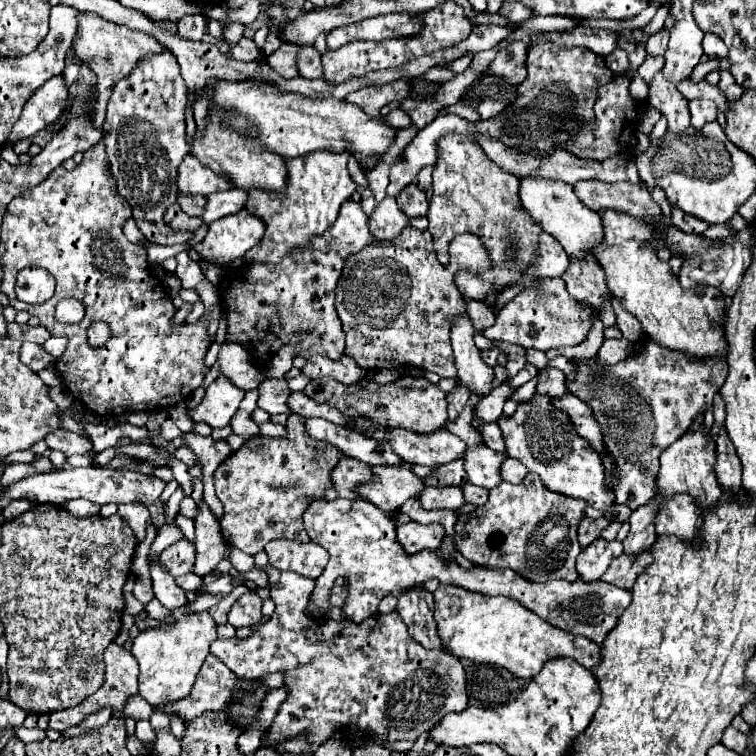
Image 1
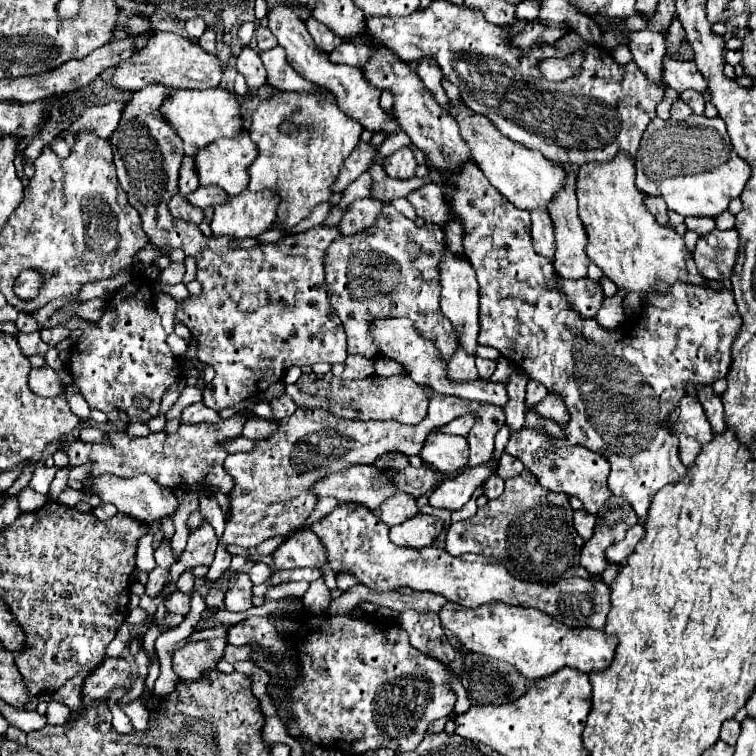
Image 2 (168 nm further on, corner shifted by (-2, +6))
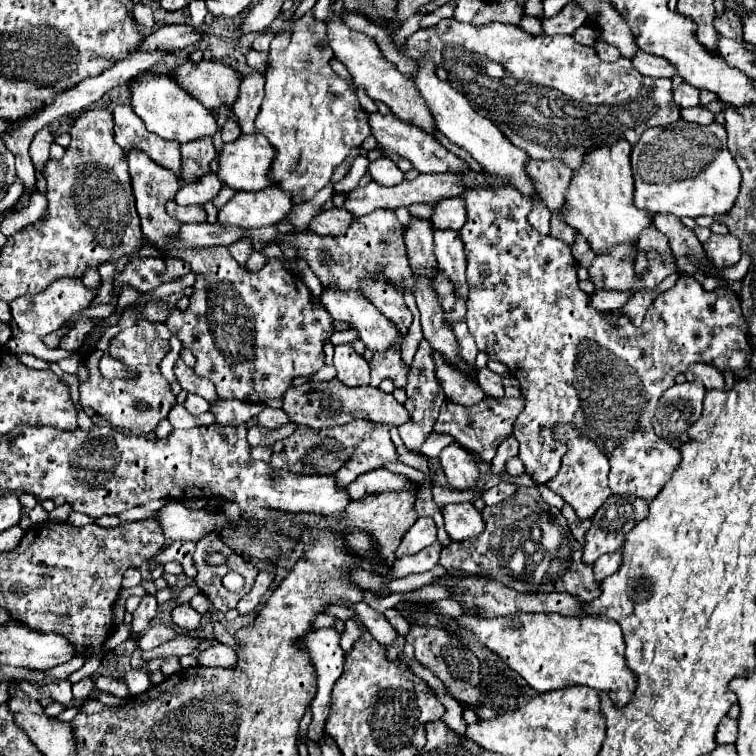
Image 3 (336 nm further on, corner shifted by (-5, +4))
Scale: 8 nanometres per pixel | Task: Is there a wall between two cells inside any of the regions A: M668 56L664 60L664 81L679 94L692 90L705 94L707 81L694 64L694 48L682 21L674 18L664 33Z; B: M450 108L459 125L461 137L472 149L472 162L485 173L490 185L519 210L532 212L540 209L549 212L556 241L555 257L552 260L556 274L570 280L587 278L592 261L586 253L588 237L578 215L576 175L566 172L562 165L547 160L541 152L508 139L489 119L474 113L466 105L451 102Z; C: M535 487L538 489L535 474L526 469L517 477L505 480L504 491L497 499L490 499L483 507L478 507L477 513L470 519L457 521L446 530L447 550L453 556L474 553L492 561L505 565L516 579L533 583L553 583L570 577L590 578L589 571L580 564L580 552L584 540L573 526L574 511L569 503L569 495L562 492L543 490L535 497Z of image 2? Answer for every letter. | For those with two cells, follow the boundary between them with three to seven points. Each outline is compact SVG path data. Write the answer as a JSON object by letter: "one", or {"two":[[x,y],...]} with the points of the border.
{"A":{"two":[[667,56],[675,60],[693,61]]},"B":{"two":[[568,172],[566,187],[551,201],[548,205],[548,211]]},"C":"one"}

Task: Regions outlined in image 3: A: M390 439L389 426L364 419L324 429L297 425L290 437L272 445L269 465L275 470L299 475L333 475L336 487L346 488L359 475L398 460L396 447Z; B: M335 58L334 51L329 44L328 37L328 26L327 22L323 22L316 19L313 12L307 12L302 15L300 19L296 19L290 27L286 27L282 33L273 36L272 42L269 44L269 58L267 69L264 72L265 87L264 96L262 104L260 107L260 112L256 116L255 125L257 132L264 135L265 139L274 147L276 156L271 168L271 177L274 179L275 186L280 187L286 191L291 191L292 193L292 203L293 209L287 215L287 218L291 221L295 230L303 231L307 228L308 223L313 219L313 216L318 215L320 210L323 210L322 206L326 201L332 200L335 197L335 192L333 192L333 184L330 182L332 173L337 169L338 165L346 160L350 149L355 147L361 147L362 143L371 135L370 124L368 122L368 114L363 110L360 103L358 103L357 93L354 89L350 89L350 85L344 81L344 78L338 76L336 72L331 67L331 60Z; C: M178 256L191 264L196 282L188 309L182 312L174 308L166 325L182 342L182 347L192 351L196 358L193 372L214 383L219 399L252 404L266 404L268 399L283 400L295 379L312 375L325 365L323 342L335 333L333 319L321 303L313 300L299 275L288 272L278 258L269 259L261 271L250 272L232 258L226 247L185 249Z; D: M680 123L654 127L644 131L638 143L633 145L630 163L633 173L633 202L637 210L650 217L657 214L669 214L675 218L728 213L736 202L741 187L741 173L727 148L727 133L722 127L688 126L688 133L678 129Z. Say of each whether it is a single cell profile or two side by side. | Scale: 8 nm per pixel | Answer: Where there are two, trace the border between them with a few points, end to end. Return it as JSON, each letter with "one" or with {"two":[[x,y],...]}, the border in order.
{"A":{"two":[[373,422],[355,446],[347,461],[334,475]]},"B":{"two":[[329,182],[310,198],[293,205]]},"C":"one","D":"one"}

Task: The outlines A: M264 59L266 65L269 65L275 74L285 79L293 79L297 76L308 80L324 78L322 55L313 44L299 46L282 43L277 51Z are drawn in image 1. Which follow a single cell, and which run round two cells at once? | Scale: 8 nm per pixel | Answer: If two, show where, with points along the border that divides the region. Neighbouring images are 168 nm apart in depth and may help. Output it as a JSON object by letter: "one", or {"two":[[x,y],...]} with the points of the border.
{"A":{"two":[[299,46],[295,55],[295,66],[298,75]]}}

